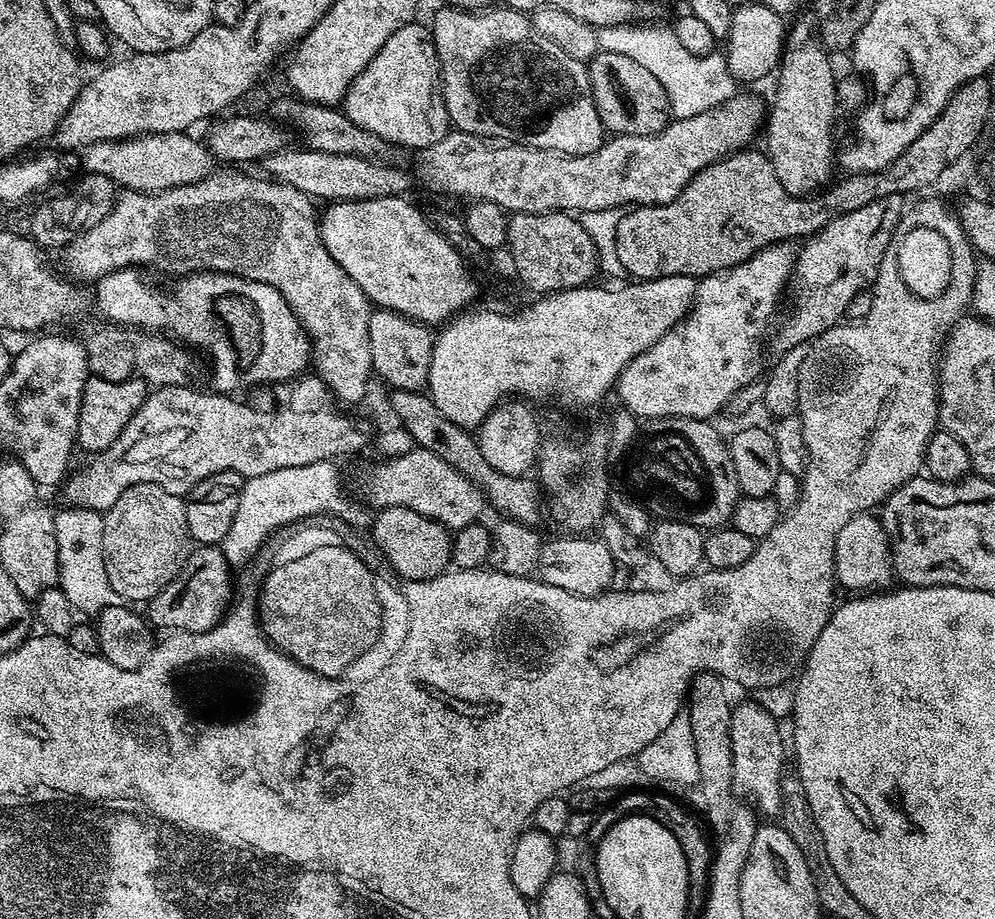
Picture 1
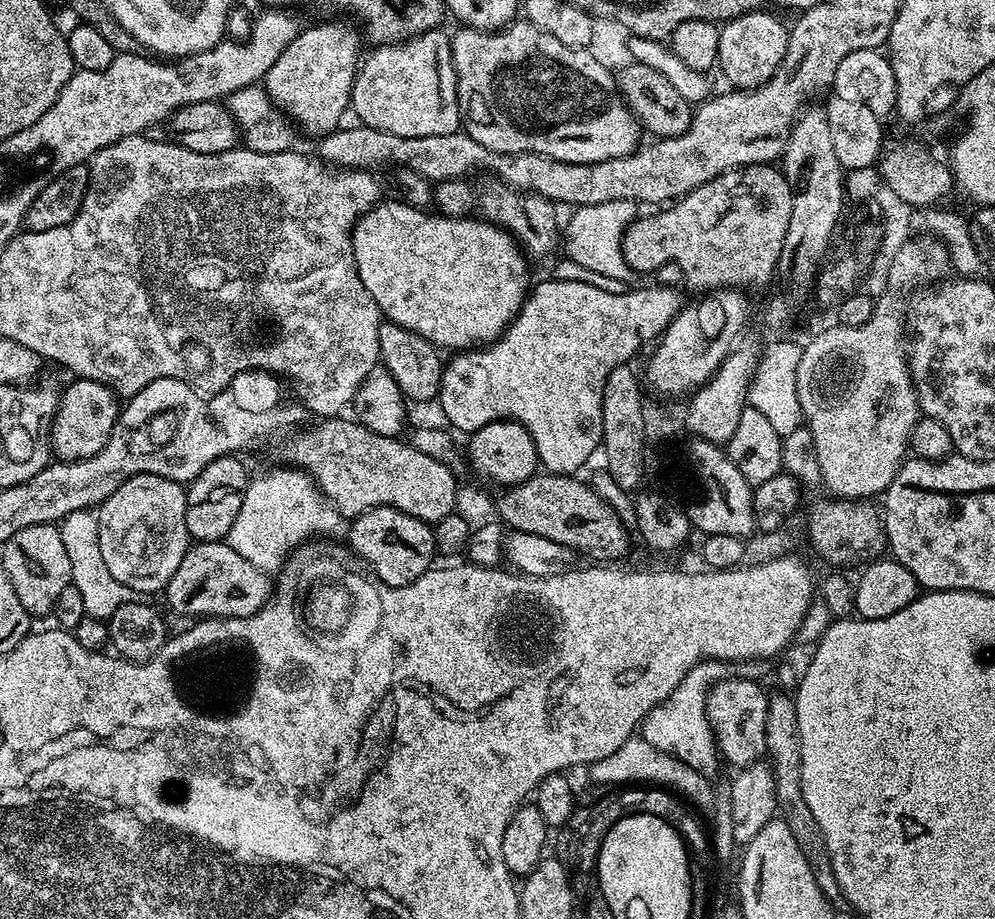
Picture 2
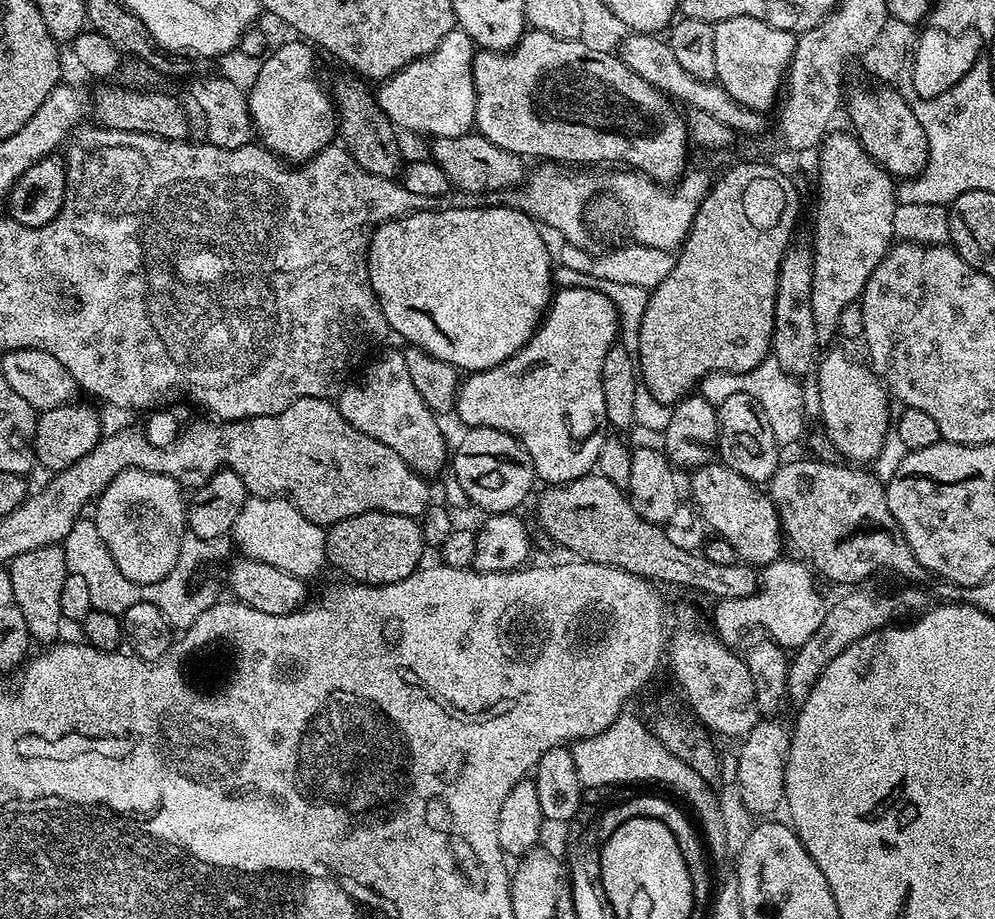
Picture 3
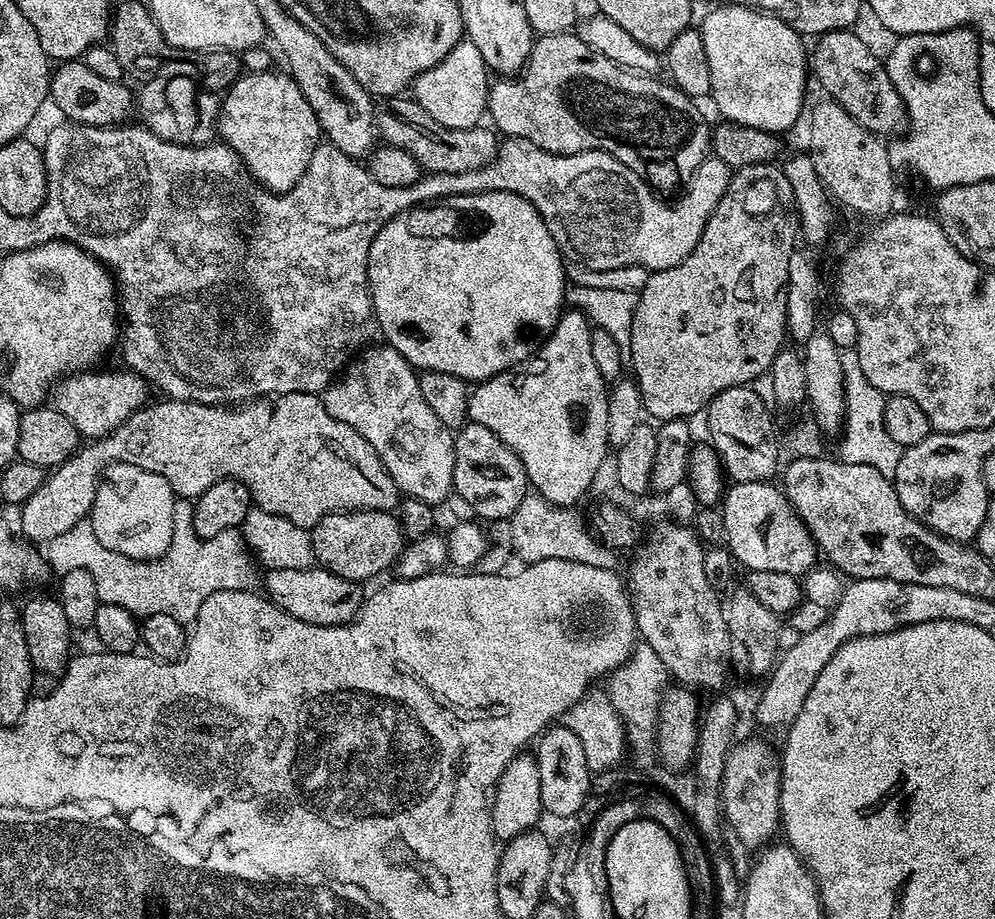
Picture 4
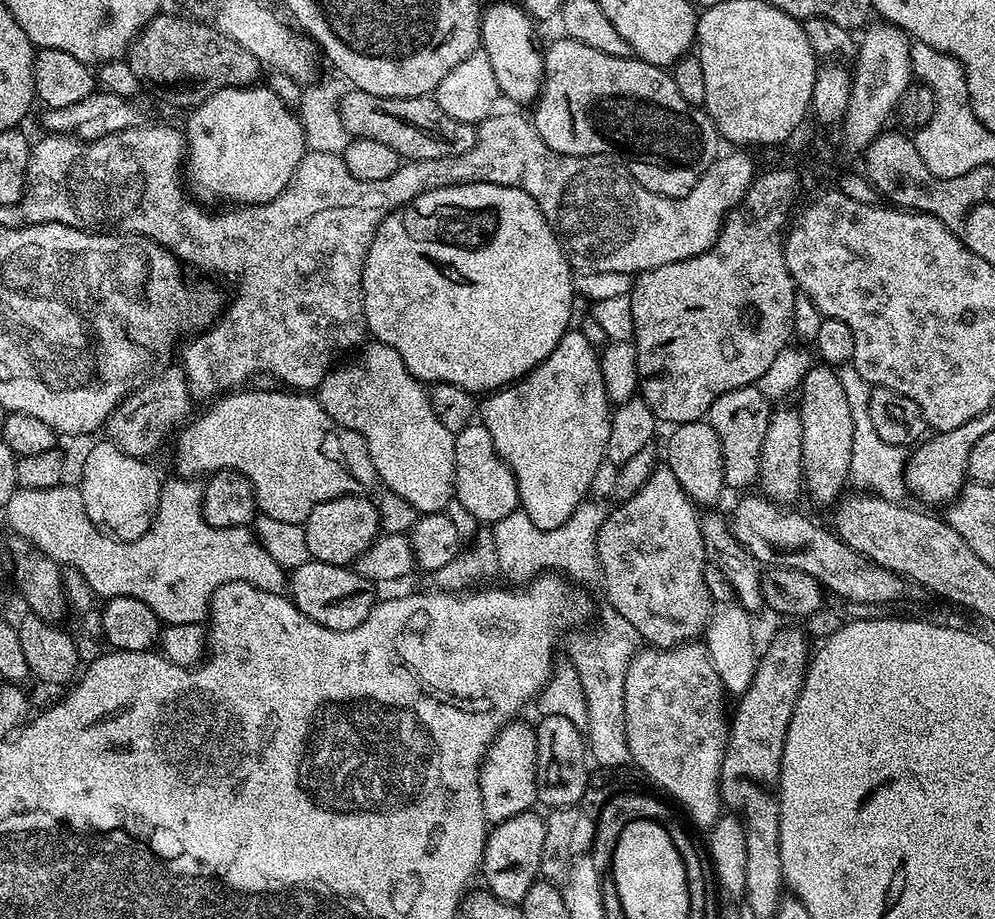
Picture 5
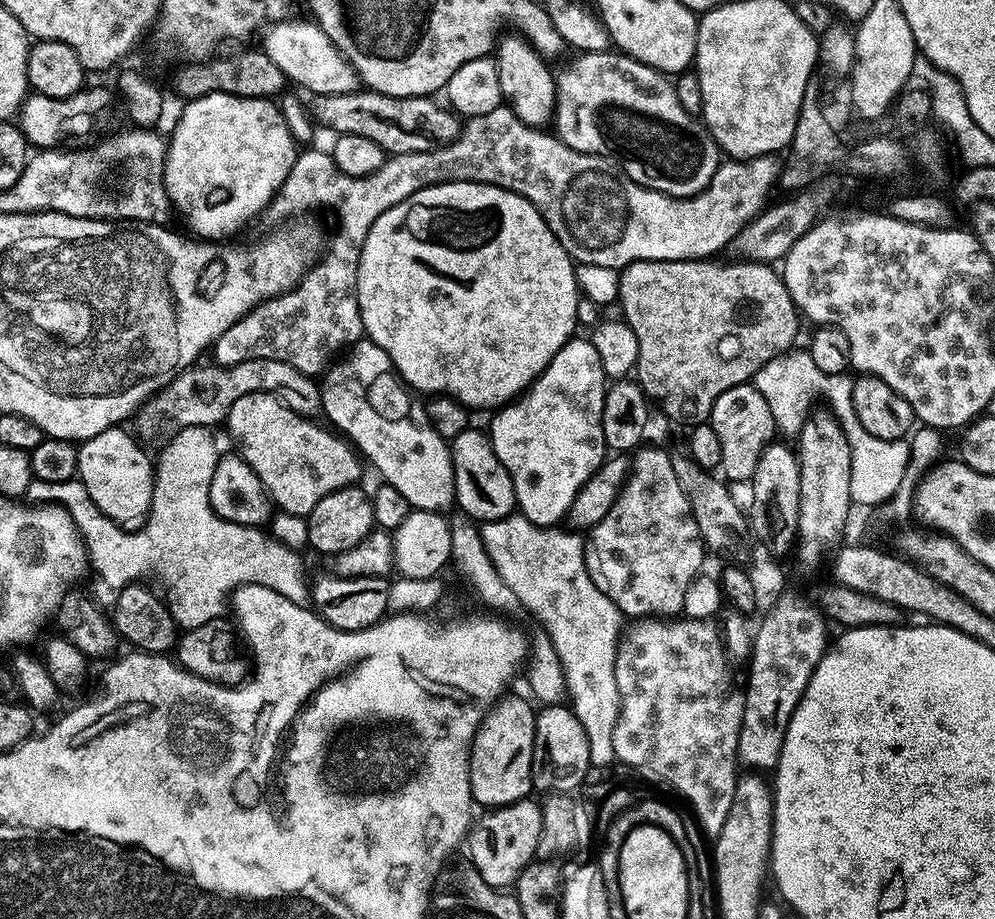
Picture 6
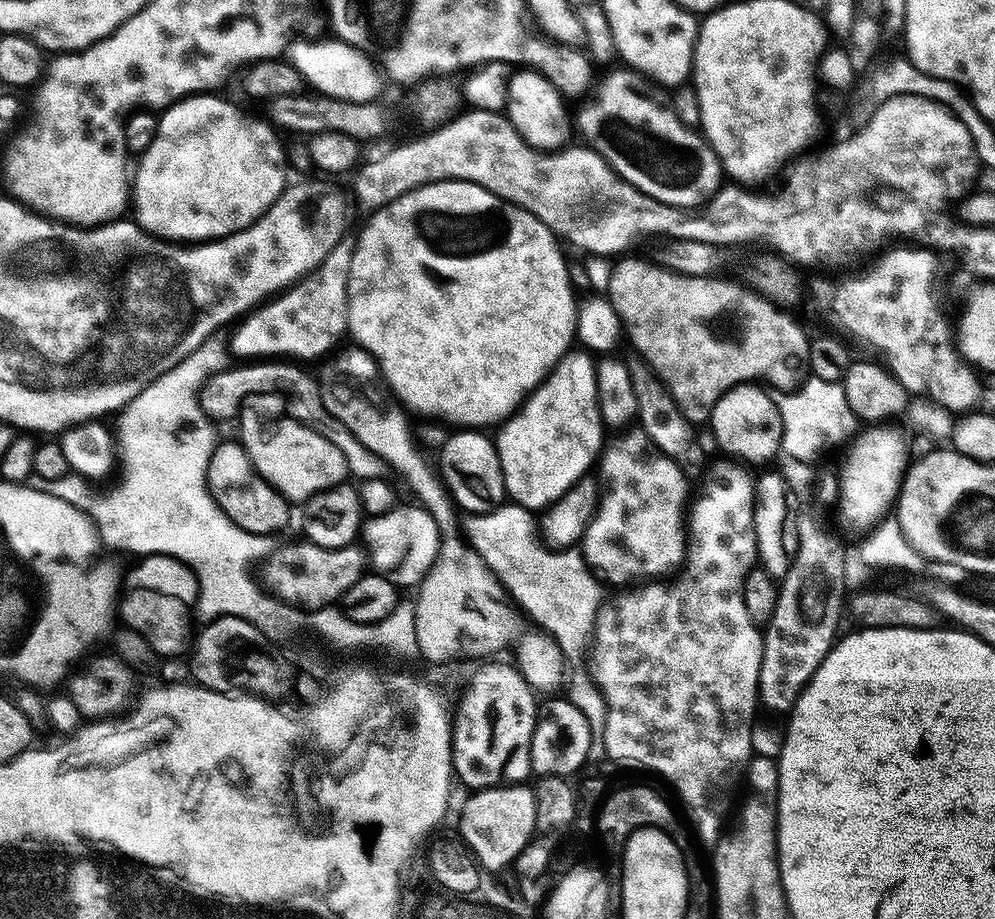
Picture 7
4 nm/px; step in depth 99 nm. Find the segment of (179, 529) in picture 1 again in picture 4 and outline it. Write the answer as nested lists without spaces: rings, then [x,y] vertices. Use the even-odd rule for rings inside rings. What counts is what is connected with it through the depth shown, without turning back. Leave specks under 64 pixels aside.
[[[110,464],[100,477],[92,503],[90,523],[98,542],[131,560],[147,562],[166,554],[174,534],[177,495],[162,474],[150,474],[142,466]]]

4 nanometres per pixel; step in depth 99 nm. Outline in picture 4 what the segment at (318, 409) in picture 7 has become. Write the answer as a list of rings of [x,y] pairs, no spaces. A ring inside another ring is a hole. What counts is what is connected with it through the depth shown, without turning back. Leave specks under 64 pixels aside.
[[[85,370],[65,375],[50,392],[51,407],[66,414],[66,418],[70,418],[70,422],[74,422],[74,426],[84,438],[110,435],[114,430],[118,430],[118,426],[122,426],[122,422],[126,422],[126,418],[130,418],[146,404],[144,377],[127,370],[96,371],[100,370]]]

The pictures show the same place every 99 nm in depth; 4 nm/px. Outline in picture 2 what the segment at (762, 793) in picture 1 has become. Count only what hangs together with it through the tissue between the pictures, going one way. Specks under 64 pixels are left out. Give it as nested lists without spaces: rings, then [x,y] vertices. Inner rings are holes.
[[[720,680],[708,694],[708,721],[716,733],[716,745],[725,761],[737,769],[755,764],[766,752],[766,714],[769,693],[752,680]]]

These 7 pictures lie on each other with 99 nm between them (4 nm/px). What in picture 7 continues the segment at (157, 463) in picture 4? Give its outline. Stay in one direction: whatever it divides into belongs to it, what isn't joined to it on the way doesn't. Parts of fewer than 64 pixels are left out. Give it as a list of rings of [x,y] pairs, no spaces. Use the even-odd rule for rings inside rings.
[[[247,410],[239,413],[239,420],[239,443],[247,449],[248,457],[260,476],[275,485],[289,502],[306,502],[311,496],[317,496],[328,488],[335,488],[349,479],[346,458],[342,458],[342,450],[338,450],[334,442],[323,436],[318,444],[308,444],[304,448],[304,424],[299,420],[285,418],[277,424],[268,425]]]

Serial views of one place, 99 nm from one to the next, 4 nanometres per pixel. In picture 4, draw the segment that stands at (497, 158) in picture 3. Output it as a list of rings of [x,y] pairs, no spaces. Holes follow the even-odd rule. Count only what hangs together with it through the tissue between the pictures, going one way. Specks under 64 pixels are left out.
[[[392,98],[388,109],[376,117],[376,131],[385,145],[392,145],[412,154],[425,173],[445,172],[462,174],[466,170],[478,170],[496,157],[498,136],[491,127],[447,128],[442,122],[434,122],[415,99]]]

